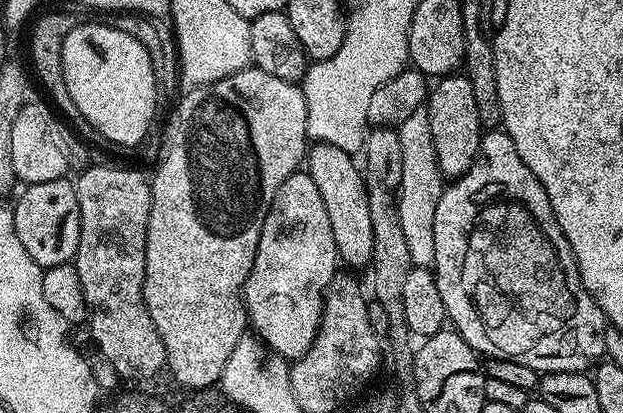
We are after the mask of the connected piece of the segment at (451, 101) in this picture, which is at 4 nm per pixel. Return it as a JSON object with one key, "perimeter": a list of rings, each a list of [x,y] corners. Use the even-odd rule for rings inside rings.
{"perimeter":[[[449,75],[439,78],[429,92],[426,112],[430,118],[430,135],[434,135],[434,151],[438,155],[438,167],[445,178],[455,179],[466,171],[470,171],[470,163],[478,155],[482,126],[478,119],[478,103],[474,103],[474,90],[470,87],[470,79],[466,75]]]}

